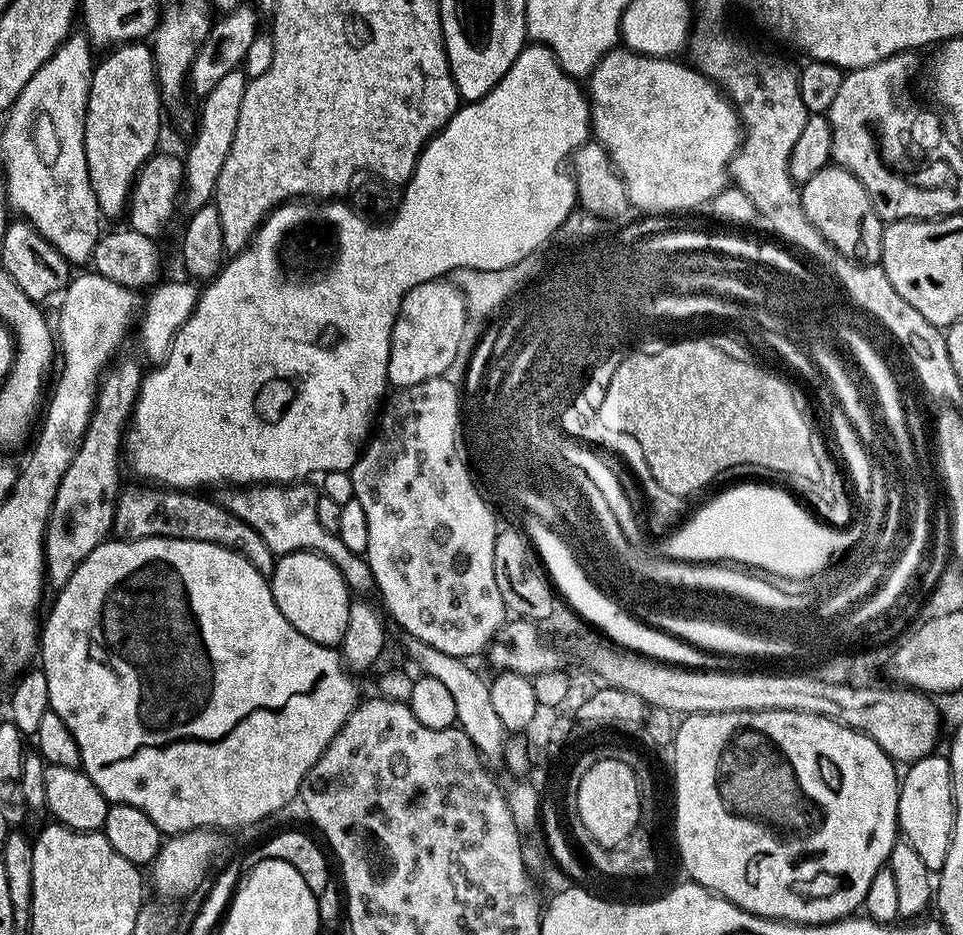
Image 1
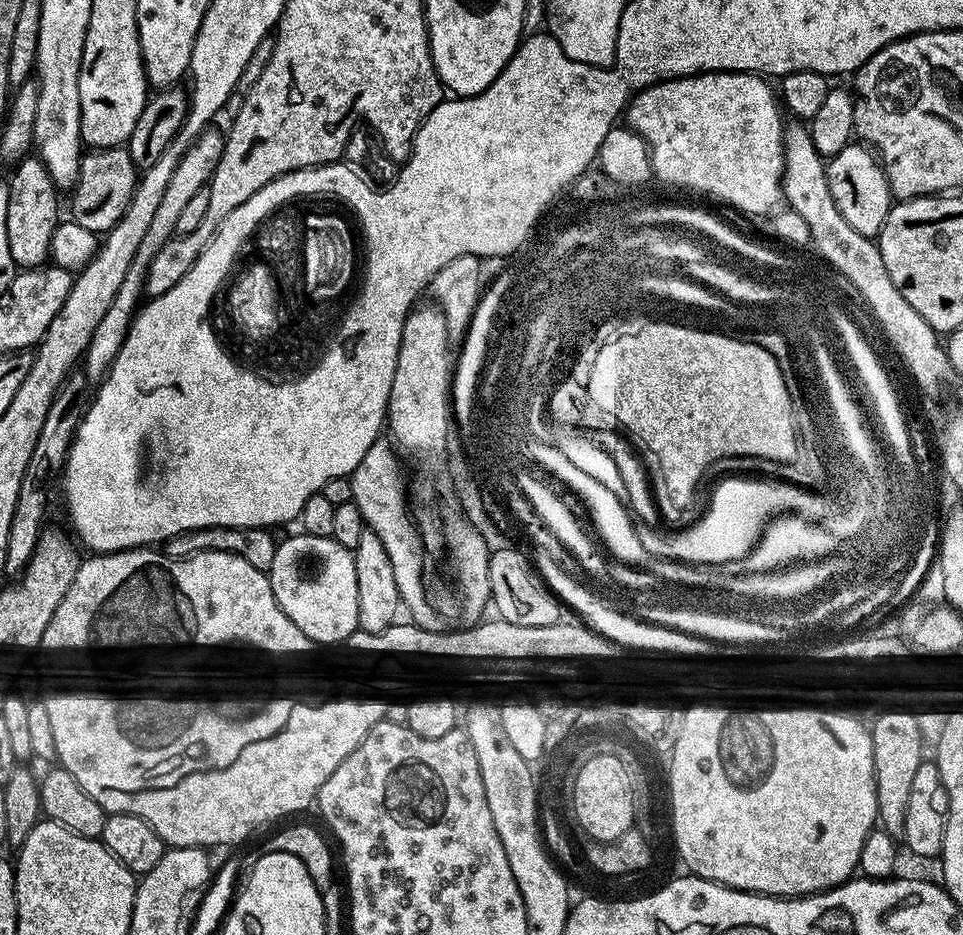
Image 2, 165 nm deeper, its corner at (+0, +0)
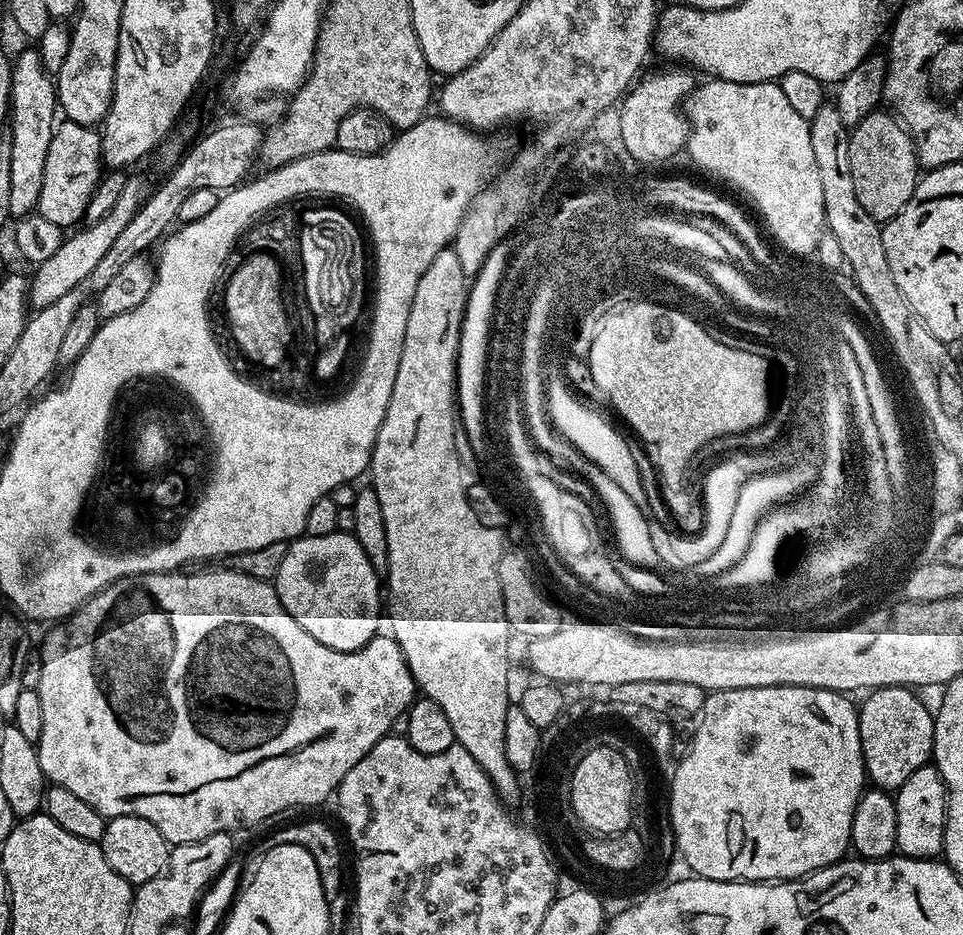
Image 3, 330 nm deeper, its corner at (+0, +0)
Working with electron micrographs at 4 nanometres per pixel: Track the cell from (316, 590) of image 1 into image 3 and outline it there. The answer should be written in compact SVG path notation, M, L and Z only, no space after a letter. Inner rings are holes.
M334 531L325 536L306 536L291 541L286 550L286 558L282 558L282 566L278 566L278 574L274 587L282 606L310 634L310 638L318 638L322 646L330 646L330 650L353 652L366 642L370 642L381 631L382 620L382 580L378 577L378 569L366 558L366 550L357 542L355 535Z

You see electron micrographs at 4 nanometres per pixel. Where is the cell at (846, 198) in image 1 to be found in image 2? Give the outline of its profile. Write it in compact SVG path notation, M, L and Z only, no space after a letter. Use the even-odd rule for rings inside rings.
M860 142L850 143L838 155L831 157L826 167L830 194L842 218L846 218L846 222L850 222L850 226L854 226L858 234L869 238L879 237L880 228L886 222L894 197L888 188L888 179L884 177L884 165L872 149Z

